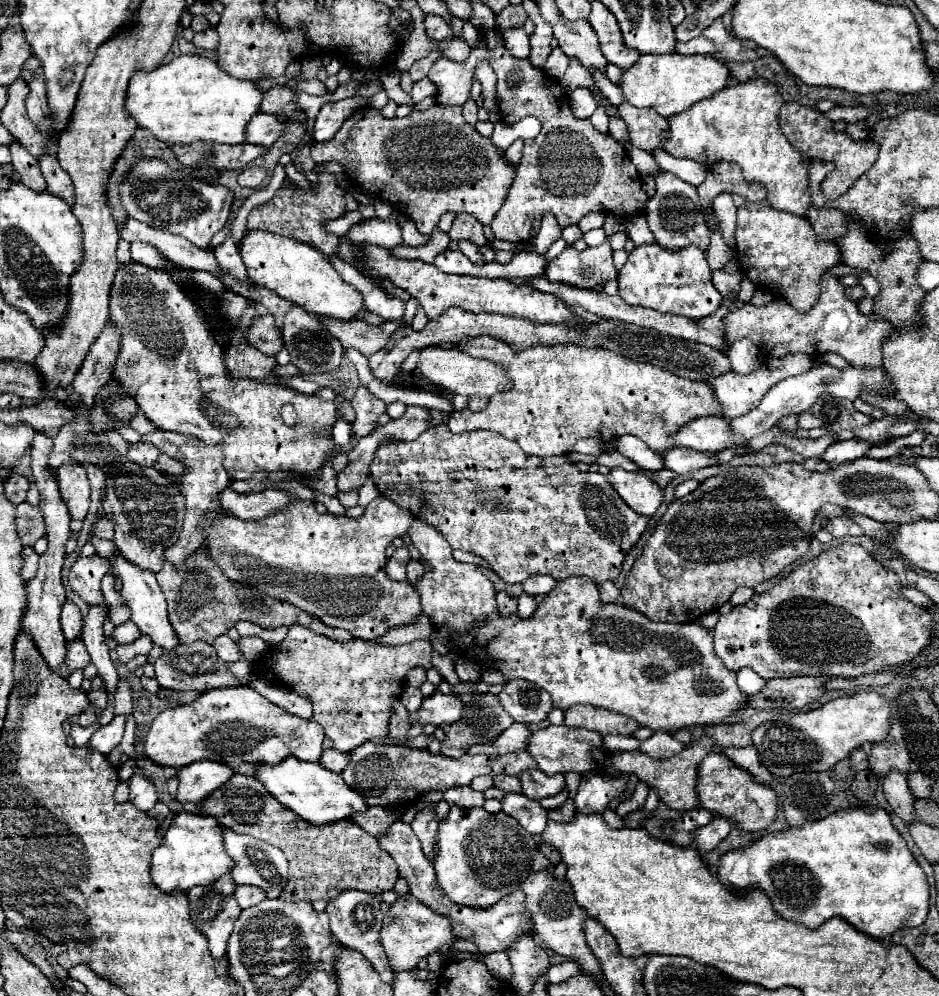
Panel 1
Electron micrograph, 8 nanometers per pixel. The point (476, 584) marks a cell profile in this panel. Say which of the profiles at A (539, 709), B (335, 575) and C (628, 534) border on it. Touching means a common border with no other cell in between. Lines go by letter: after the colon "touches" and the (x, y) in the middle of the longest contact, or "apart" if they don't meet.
A: touches (537, 685)
B: touches (419, 598)
C: touches (437, 530)

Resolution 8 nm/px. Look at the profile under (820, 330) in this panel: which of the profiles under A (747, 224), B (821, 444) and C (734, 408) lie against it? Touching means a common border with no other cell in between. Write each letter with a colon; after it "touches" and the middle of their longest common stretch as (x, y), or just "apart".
A: touches (812, 307)
B: apart
C: touches (791, 353)

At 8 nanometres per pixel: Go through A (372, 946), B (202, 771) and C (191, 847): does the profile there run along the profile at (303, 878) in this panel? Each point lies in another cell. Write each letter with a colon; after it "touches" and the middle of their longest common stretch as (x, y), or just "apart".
A: touches (351, 890)
B: touches (215, 788)
C: touches (214, 818)

